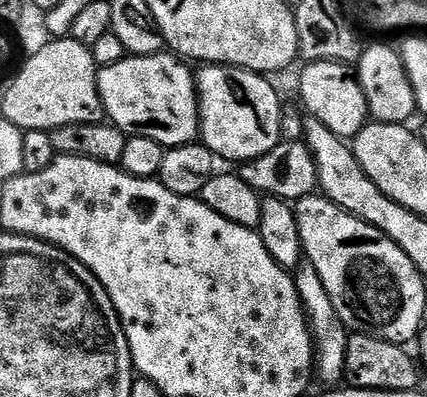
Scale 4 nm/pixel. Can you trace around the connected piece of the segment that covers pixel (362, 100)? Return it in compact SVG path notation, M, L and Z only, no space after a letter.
M311 62L301 74L300 105L307 111L308 117L327 124L335 136L352 140L370 121L367 108L367 96L359 84L354 67L344 62Z

